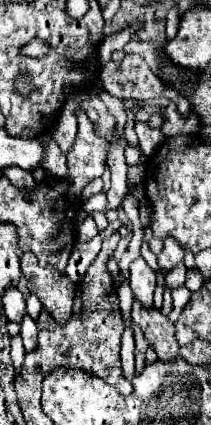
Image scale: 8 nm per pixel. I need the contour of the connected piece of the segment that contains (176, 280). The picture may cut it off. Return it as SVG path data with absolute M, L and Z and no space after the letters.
M179 263L177 267L173 267L169 273L167 273L167 281L165 281L165 287L173 289L173 287L179 287L185 283L185 273L187 273L187 267L183 263Z

